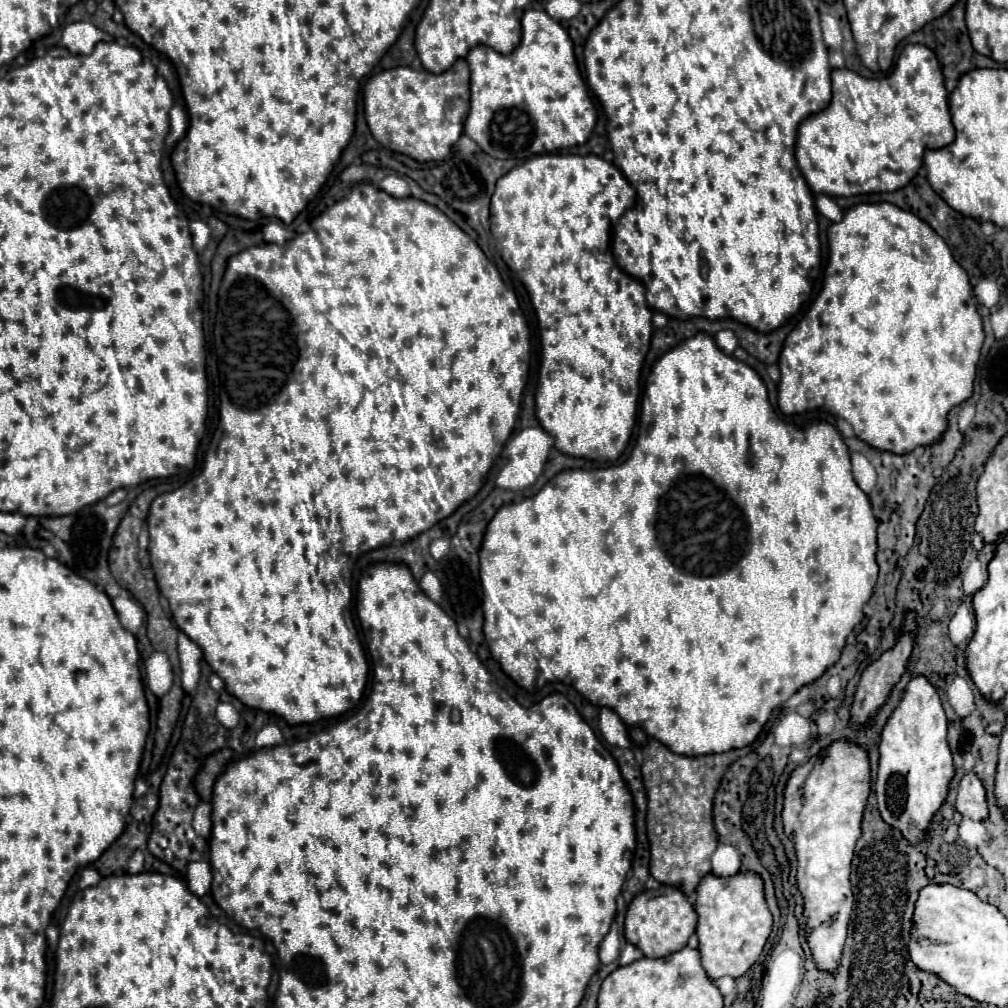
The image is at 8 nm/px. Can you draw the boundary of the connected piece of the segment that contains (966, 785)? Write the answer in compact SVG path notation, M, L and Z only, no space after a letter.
M974 772L966 774L960 780L960 790L958 790L958 798L956 798L956 810L962 816L972 818L976 822L988 820L986 788L984 788L982 780Z

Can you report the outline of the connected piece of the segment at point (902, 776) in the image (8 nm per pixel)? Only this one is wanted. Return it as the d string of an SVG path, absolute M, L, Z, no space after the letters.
M912 678L906 692L882 730L880 768L874 784L882 820L900 830L908 844L922 844L934 814L946 802L954 776L952 752L948 746L948 720L934 686L924 678Z

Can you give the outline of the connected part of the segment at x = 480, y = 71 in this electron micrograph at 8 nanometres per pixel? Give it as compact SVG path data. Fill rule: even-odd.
M528 8L528 10L524 12L524 16L522 16L522 42L520 42L520 46L518 46L512 54L504 56L504 54L494 52L494 50L488 48L488 46L476 46L476 48L472 48L472 50L468 52L466 62L468 62L470 72L472 72L472 80L470 80L470 92L472 92L472 96L470 96L470 112L468 112L468 118L466 118L466 122L464 122L464 134L468 134L488 156L498 158L498 160L508 160L508 158L512 158L512 160L518 160L518 162L526 162L528 158L534 158L536 154L548 154L548 152L554 152L554 150L580 146L580 144L584 144L584 142L590 138L590 132L592 132L592 128L594 128L594 124L596 124L596 108L594 108L594 104L592 104L592 100L590 100L586 82L584 82L584 78L582 78L582 74L580 74L578 62L576 62L576 56L574 56L574 44L572 44L568 32L562 28L562 24L556 22L556 20L552 20L546 12L542 12L542 10L532 10L532 8Z

